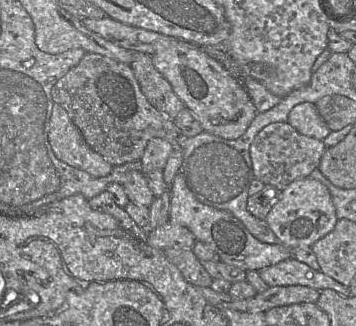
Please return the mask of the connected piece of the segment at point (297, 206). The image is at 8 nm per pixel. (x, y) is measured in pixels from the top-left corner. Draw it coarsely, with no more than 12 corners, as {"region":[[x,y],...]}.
{"region":[[309,176],[265,220],[278,243],[311,247],[334,229],[328,188]]}

